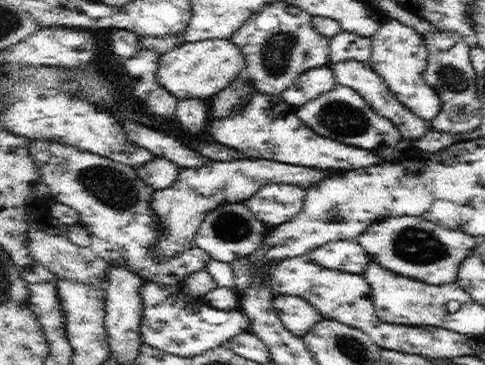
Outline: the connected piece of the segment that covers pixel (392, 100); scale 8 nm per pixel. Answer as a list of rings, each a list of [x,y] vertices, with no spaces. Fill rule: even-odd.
[[[339,61],[333,63],[330,67],[334,68],[337,73],[339,83],[357,89],[369,102],[374,106],[378,113],[389,117],[401,130],[405,139],[422,139],[422,136],[433,129],[431,122],[422,119],[422,116],[416,115],[405,103],[400,101],[400,98],[390,89],[384,77],[376,71],[376,68],[371,62],[358,61]]]

